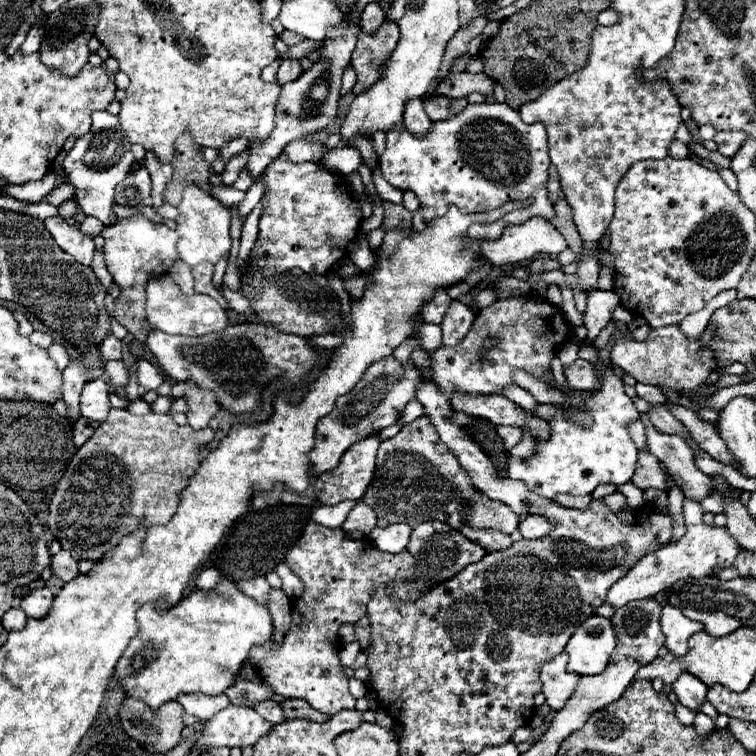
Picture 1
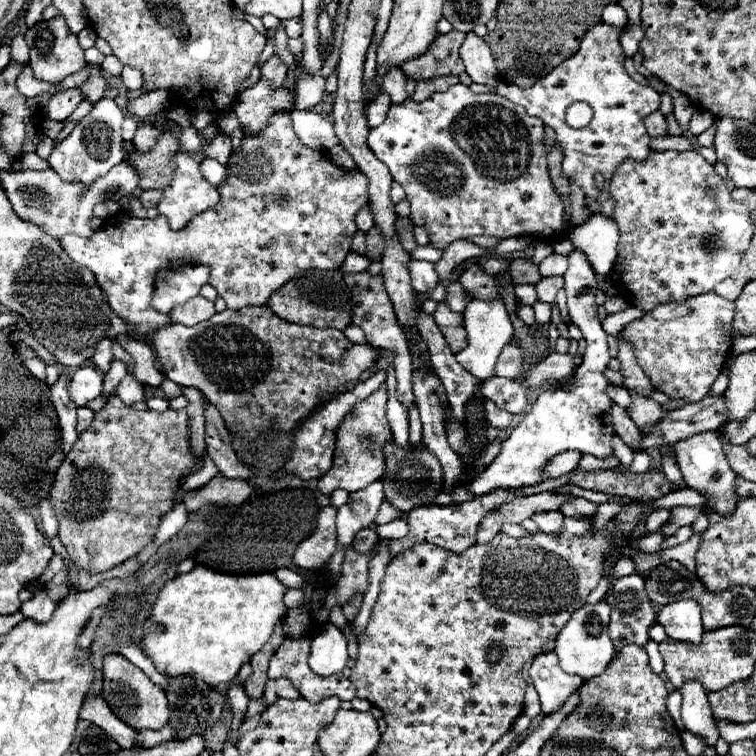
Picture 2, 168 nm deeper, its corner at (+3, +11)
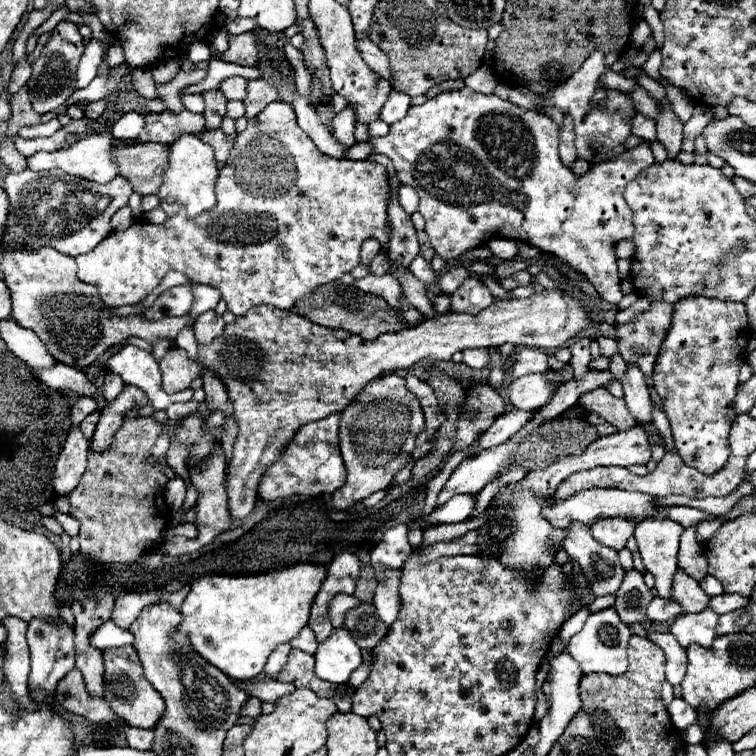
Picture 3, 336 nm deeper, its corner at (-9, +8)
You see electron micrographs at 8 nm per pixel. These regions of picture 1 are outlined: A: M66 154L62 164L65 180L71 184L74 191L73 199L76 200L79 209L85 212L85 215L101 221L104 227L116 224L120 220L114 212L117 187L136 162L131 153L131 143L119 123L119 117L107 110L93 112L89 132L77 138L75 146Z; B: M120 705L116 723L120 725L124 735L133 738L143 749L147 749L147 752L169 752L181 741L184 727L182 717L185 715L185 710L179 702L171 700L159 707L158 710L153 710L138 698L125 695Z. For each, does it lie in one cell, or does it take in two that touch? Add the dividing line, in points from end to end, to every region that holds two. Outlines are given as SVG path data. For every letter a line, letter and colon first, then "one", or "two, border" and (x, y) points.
A: one
B: one

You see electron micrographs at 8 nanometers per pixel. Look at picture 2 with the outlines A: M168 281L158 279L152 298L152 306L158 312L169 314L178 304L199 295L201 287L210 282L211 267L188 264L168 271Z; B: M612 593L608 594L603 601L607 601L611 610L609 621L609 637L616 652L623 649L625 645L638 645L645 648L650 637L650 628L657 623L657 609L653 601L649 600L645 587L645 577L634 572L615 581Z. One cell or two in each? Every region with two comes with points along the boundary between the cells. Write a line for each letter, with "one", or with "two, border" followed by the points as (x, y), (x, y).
A: one
B: one

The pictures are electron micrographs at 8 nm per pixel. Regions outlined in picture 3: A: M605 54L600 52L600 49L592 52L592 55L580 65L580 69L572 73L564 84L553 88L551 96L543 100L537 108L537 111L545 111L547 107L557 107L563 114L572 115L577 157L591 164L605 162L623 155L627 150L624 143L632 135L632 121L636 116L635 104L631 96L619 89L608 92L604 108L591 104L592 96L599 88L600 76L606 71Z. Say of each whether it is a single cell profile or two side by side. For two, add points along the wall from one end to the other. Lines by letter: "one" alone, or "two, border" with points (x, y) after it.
A: one

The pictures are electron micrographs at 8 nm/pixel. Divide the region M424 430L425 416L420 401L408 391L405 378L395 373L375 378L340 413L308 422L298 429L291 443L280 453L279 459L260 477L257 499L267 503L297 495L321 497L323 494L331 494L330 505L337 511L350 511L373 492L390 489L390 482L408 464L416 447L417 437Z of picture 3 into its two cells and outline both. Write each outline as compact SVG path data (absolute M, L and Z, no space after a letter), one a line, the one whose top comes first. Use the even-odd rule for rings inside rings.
M389 373L375 378L362 389L349 406L339 413L339 448L347 470L347 479L339 490L332 495L332 505L337 511L350 511L373 492L388 490L394 476L408 464L416 447L417 437L425 430L425 416L420 401L406 387L405 378Z
M335 413L301 426L291 443L288 443L287 448L280 453L279 459L276 459L260 477L257 499L267 503L297 495L333 495L339 490L347 479L347 470L339 448L339 420L339 413Z

